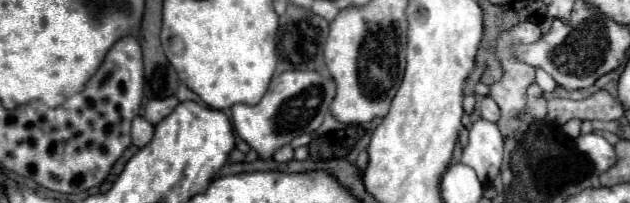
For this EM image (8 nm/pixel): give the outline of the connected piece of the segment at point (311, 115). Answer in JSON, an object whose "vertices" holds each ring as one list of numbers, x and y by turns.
{"vertices":[[315,71,281,73,271,79,267,93,257,105,233,105,231,121,235,133,259,155,259,159,273,159,277,149,289,145,301,133,313,133,323,123,333,97,335,83,329,77,323,77]]}

